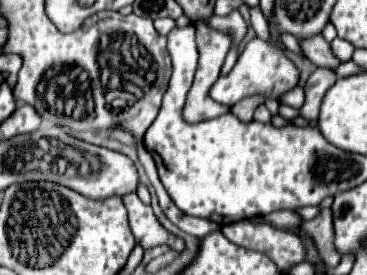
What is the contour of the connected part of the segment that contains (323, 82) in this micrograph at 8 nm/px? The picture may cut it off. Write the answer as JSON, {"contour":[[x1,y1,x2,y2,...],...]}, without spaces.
{"contour":[[317,68,313,72,313,76,309,76,309,80,305,84,305,104,299,110,303,118,317,120,323,96,335,84,335,80,337,80,337,74,333,70,329,70,329,68]]}

